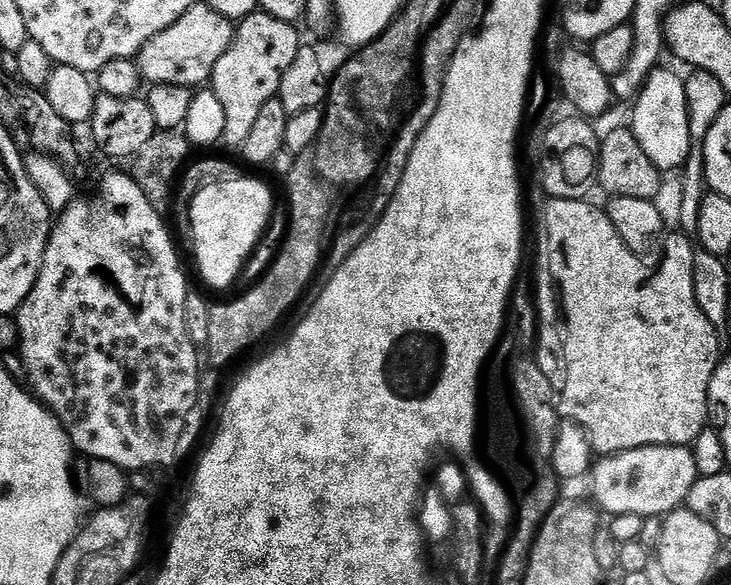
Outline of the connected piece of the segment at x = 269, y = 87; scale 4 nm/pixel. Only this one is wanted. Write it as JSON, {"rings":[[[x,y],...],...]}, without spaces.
{"rings":[[[257,10],[245,20],[239,21],[236,39],[233,40],[230,50],[226,50],[222,58],[218,58],[218,66],[214,66],[210,81],[210,91],[218,94],[218,102],[222,102],[222,110],[226,110],[223,138],[225,145],[229,144],[236,150],[243,149],[262,106],[277,99],[282,74],[290,70],[290,62],[294,62],[302,47],[296,30],[296,24],[282,22],[263,10]]]}

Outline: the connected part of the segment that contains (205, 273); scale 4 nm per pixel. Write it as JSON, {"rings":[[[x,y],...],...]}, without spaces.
{"rings":[[[242,174],[234,182],[214,182],[199,188],[191,197],[192,248],[196,251],[196,268],[212,288],[228,288],[240,276],[244,263],[260,244],[268,219],[272,216],[272,192],[260,180]]]}

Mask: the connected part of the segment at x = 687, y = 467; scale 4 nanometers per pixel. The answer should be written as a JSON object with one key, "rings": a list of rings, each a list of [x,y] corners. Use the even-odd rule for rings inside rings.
{"rings":[[[651,444],[645,448],[618,452],[614,456],[600,456],[586,476],[595,507],[601,513],[609,512],[608,516],[612,518],[622,514],[663,518],[668,513],[675,512],[687,501],[694,482],[702,472],[696,465],[696,456],[692,451],[691,447],[682,444]]]}

